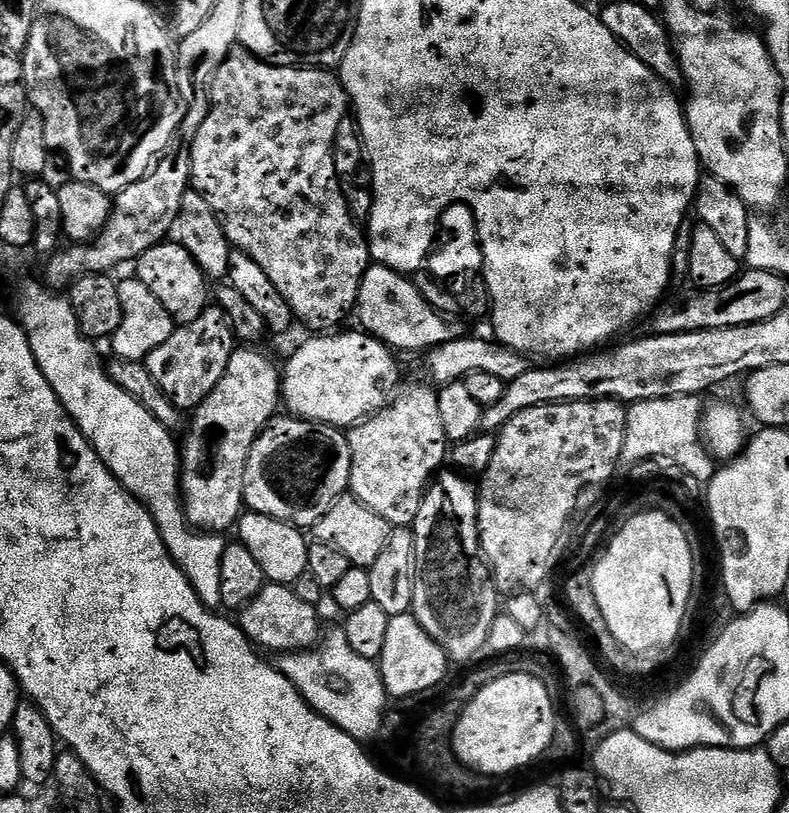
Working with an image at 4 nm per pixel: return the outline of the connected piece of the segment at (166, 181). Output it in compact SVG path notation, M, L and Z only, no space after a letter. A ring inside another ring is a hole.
M184 150L184 152L176 152L165 154L159 157L158 163L154 170L149 171L147 176L141 178L138 182L134 182L130 186L126 186L122 191L115 193L112 200L112 212L108 215L108 224L101 230L100 235L91 242L76 242L67 248L61 247L47 261L48 264L48 280L47 283L53 289L64 290L69 286L82 279L84 276L99 276L101 274L111 273L111 268L116 268L119 264L134 262L138 257L150 250L150 246L165 243L169 239L170 233L175 229L176 219L178 218L178 210L182 210L182 194L190 191L192 182L192 153Z

